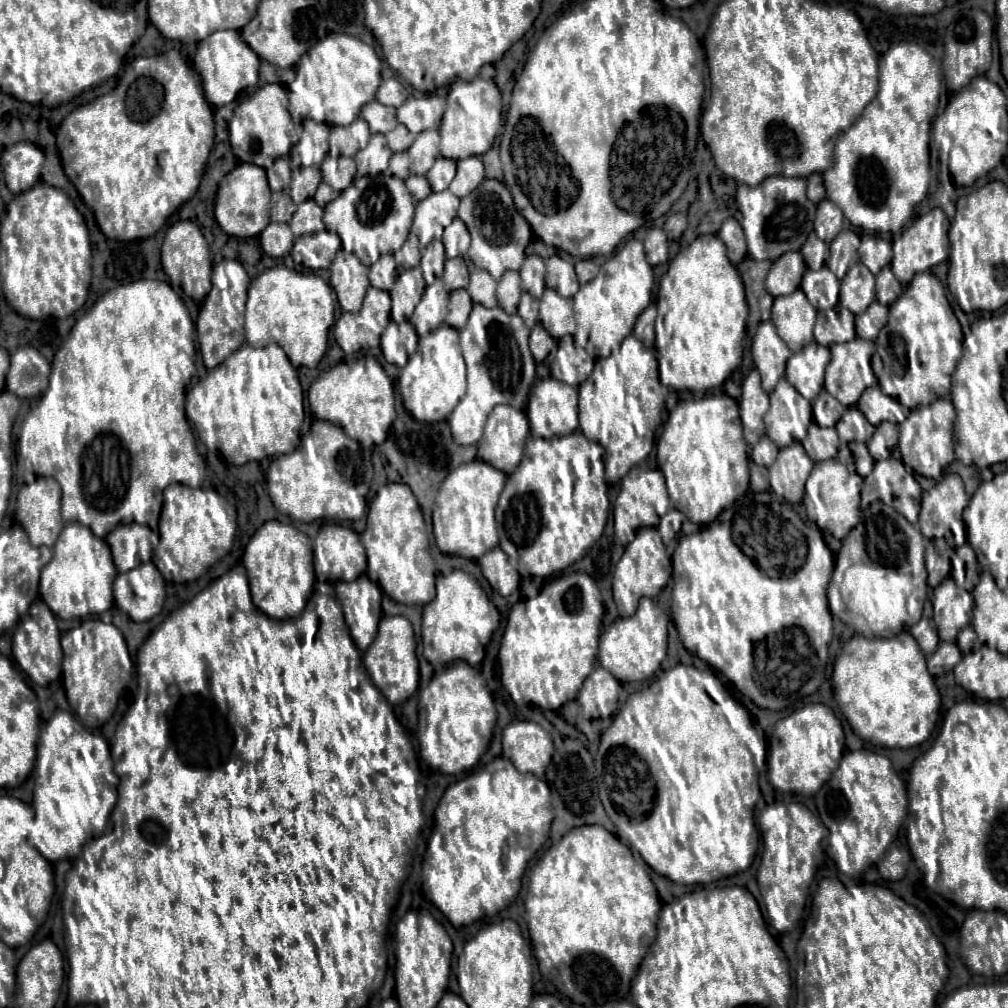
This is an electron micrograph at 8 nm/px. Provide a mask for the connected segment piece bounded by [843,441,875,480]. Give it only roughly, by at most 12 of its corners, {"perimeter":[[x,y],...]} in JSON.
{"perimeter":[[849,443],[843,447],[851,451],[855,469],[847,467],[849,473],[861,475],[871,473],[875,463],[867,445]]}

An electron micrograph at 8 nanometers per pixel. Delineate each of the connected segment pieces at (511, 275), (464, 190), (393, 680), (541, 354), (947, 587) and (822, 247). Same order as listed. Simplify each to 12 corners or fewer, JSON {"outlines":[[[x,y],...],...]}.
{"outlines":[[[507,271],[497,283],[499,307],[513,315],[521,293],[521,277]],[[479,157],[461,159],[449,191],[469,195],[485,179]],[[381,617],[363,655],[391,705],[419,687],[413,627]],[[541,325],[531,331],[529,347],[541,363],[555,339]],[[947,577],[933,589],[935,627],[955,641],[971,623],[973,597]],[[811,233],[801,247],[809,269],[823,267],[829,245]]]}

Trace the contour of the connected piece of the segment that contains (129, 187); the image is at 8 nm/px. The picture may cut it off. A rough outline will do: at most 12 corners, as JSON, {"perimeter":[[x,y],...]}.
{"perimeter":[[179,51],[137,57],[57,131],[115,241],[195,195],[213,107]]}

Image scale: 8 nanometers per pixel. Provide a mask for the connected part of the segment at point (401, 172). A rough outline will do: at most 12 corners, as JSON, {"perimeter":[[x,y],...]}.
{"perimeter":[[405,151],[393,153],[389,171],[407,179],[409,157]]}

